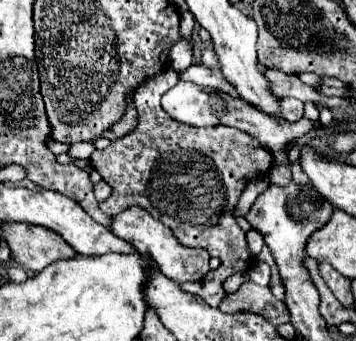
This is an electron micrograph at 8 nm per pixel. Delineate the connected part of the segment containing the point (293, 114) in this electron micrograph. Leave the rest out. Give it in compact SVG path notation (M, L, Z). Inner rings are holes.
M282 98L280 100L280 114L288 122L300 120L302 118L302 112L304 112L302 108L304 108L304 104L300 100L296 100L296 98Z

